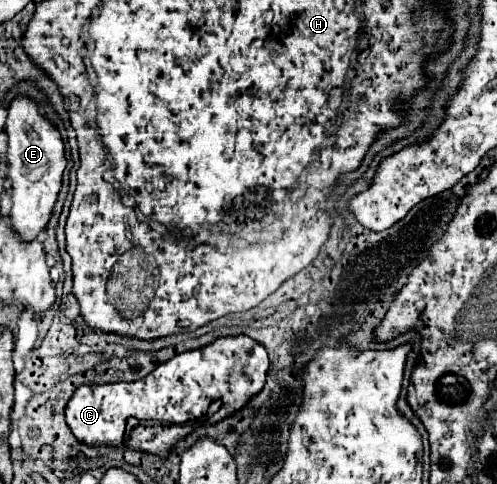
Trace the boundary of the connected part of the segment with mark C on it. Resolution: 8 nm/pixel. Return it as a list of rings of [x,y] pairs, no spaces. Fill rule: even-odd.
[[[246,336],[216,338],[212,344],[182,352],[160,364],[142,382],[118,382],[110,386],[80,386],[66,406],[66,424],[78,442],[88,446],[124,446],[168,458],[170,450],[190,434],[166,428],[168,424],[186,424],[202,420],[214,400],[222,400],[216,414],[208,416],[208,424],[216,424],[240,412],[252,396],[264,388],[268,372],[266,350]],[[130,418],[150,424],[128,424]]]

